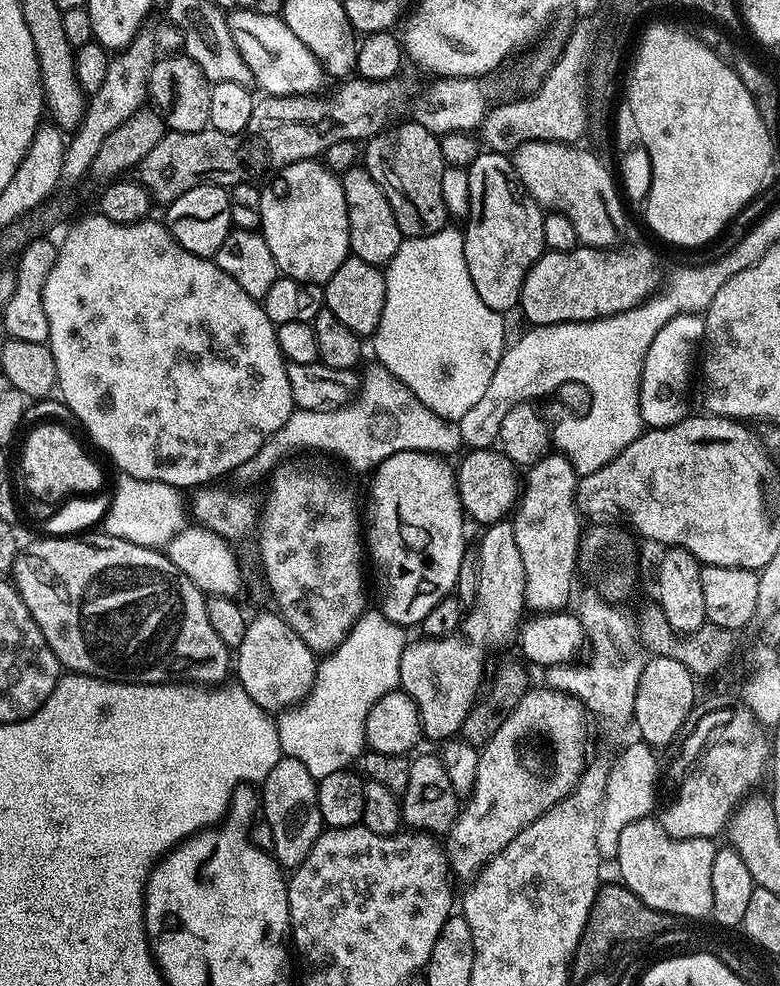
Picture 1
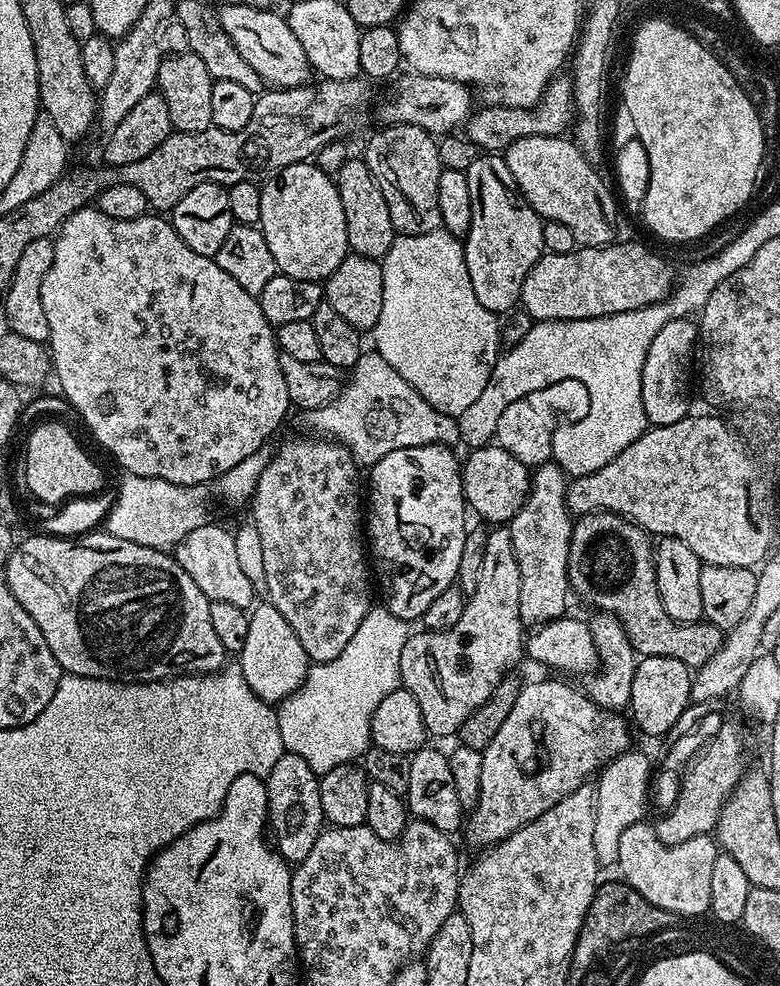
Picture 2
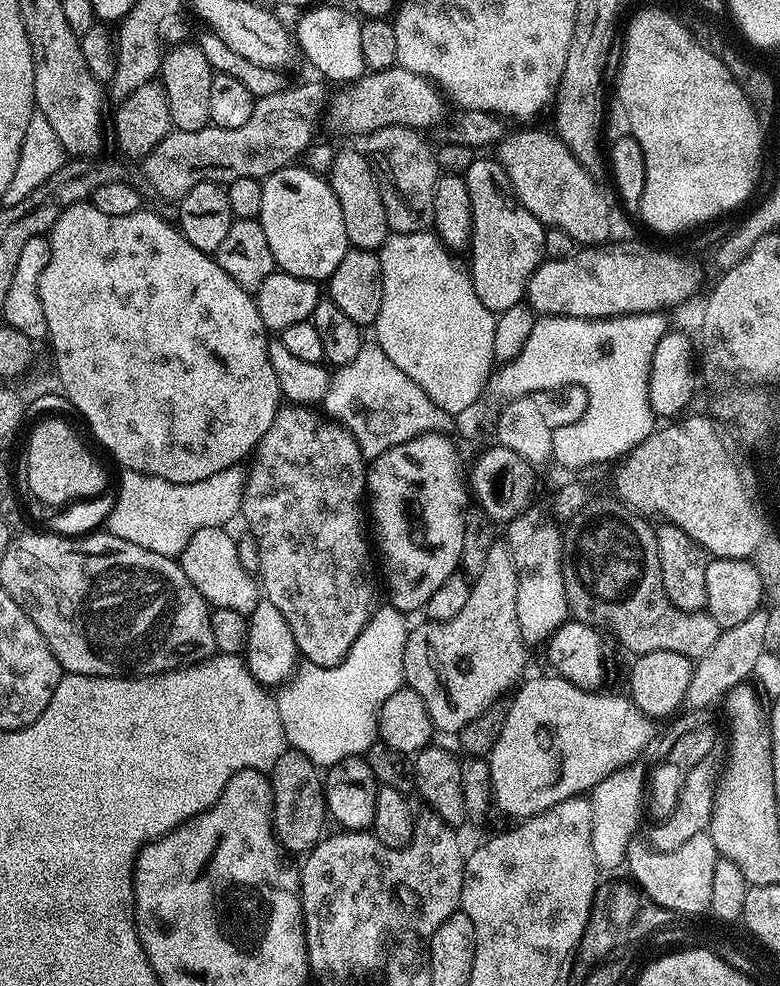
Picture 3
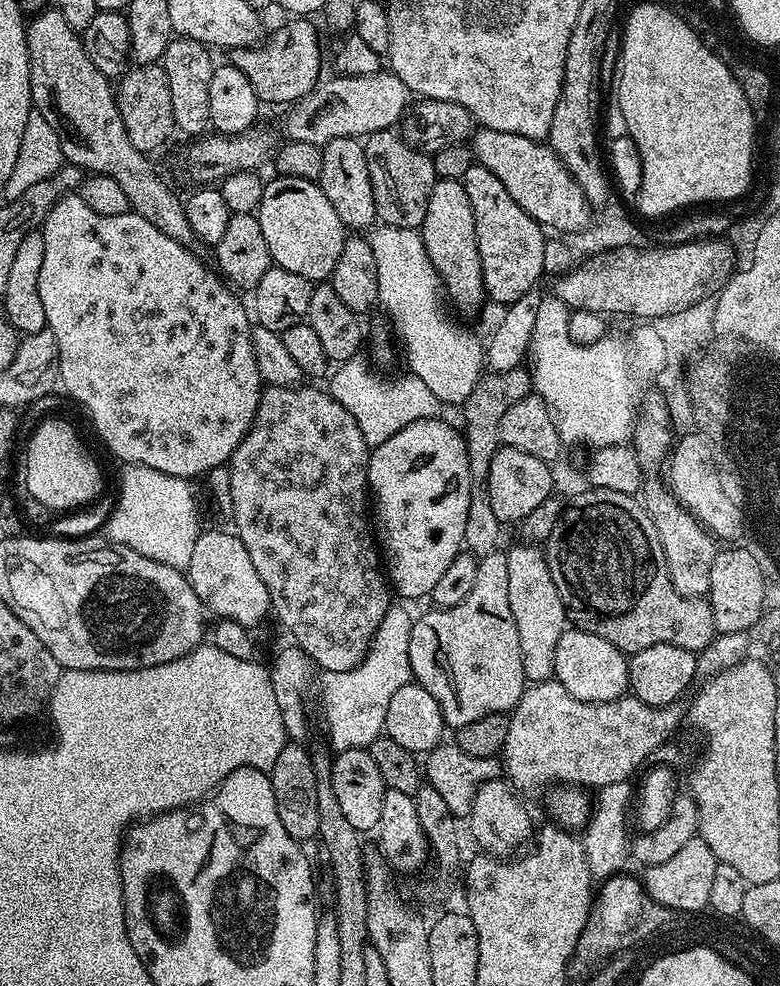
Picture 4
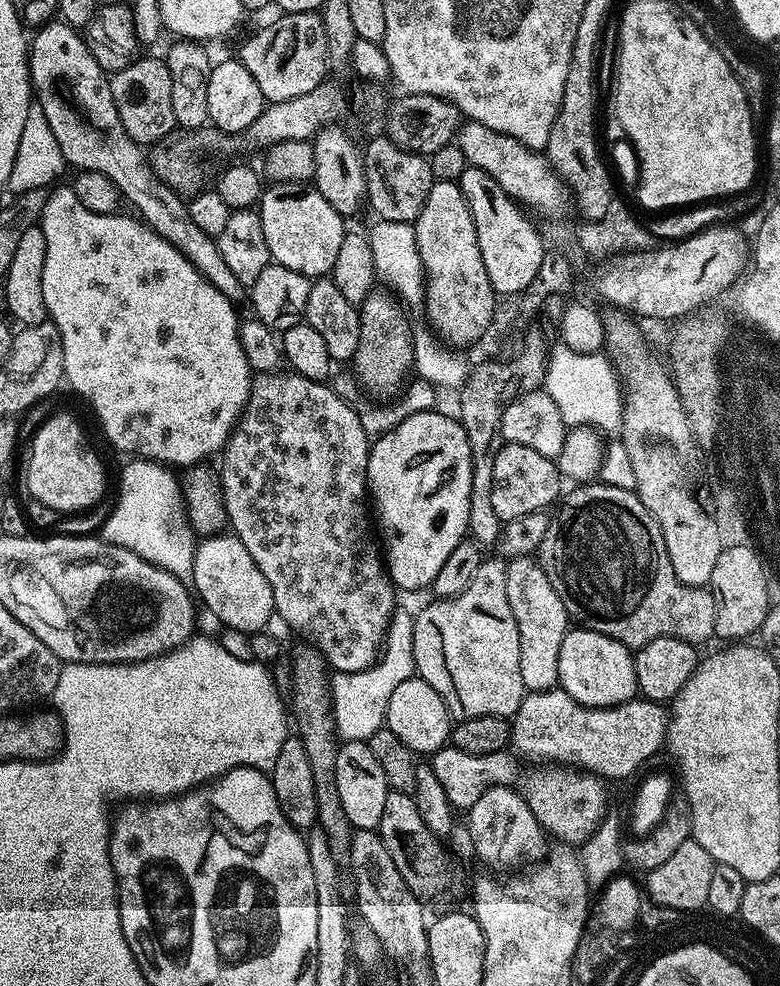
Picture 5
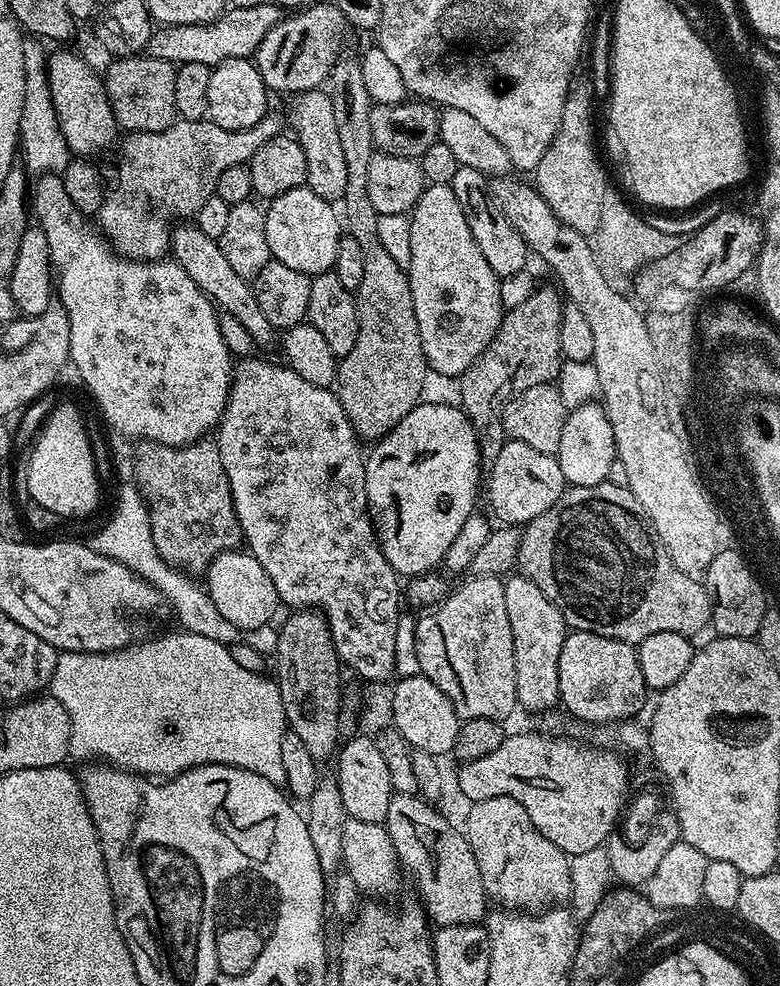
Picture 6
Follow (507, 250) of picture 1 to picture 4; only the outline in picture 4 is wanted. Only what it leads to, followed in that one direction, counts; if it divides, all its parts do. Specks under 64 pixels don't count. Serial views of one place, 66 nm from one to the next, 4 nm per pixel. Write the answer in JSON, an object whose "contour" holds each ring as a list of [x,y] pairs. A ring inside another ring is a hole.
{"contour":[[[473,162],[470,170],[466,170],[462,183],[466,198],[470,198],[470,210],[474,210],[476,241],[487,299],[501,306],[512,305],[523,295],[531,293],[535,284],[545,275],[545,229],[537,224],[530,213],[522,210],[522,206],[518,206],[510,194],[506,194],[506,186],[502,186],[502,182],[498,182],[498,178],[494,178],[494,174],[481,164]]]}

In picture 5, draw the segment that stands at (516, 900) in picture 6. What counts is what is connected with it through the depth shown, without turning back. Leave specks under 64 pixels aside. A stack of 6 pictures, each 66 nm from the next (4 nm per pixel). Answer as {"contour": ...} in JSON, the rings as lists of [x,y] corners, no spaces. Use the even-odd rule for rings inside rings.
{"contour":[[[487,788],[478,802],[467,809],[466,816],[472,848],[477,858],[492,868],[516,868],[531,856],[540,856],[544,852],[546,833],[516,788]]]}

